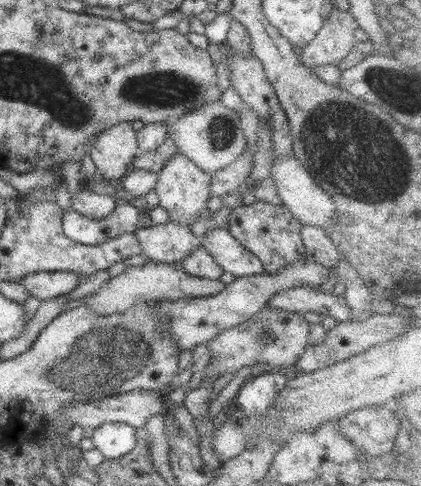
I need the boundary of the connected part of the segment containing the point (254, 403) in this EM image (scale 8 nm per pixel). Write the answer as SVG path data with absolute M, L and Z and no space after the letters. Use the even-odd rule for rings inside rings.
M280 372L248 377L237 392L237 406L248 415L266 414L286 383L286 376Z

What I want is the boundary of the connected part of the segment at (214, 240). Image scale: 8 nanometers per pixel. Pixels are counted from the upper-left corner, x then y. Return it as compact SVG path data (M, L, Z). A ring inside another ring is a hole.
M216 228L207 231L201 239L201 245L222 267L236 277L259 275L264 272L262 261L244 248L229 230Z

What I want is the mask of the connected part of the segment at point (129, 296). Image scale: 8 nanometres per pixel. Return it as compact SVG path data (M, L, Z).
M148 262L142 266L128 267L119 275L109 278L105 285L99 286L90 296L80 300L77 305L89 306L93 312L107 316L120 314L130 308L132 304L142 300L177 301L178 299L209 297L225 289L226 284L219 280L205 279L188 274L184 270L177 270L175 266Z

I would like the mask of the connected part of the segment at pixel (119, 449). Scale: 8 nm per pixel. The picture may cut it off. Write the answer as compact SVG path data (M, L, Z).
M122 422L106 423L92 435L95 448L100 450L105 459L112 460L128 454L138 443L136 429Z

